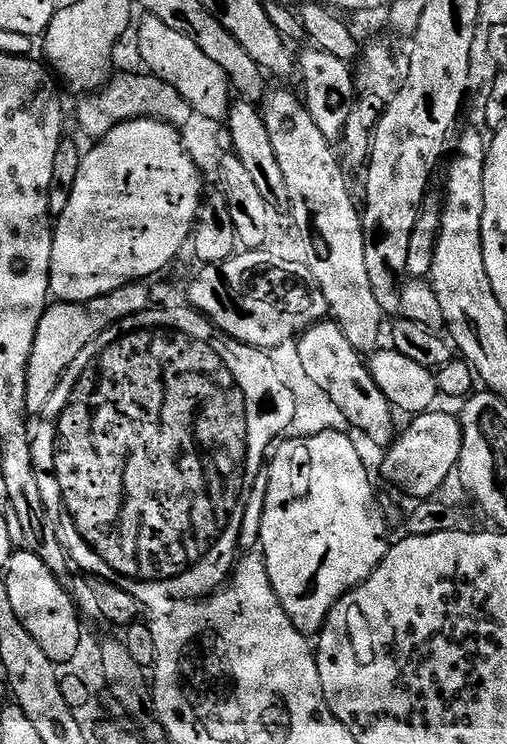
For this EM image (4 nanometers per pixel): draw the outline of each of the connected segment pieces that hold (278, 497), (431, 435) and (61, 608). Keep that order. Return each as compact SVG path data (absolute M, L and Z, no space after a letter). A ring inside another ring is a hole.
M329 431L301 440L285 439L271 453L266 468L264 513L258 548L264 557L268 581L282 610L286 610L294 627L309 638L315 637L324 627L330 610L347 592L372 577L372 571L381 564L390 547L384 516L376 509L376 496L372 493L368 468L349 436L347 431Z
M429 410L411 417L408 429L397 435L392 443L387 445L384 461L380 464L380 472L388 484L393 484L402 492L413 496L413 501L419 502L435 497L436 492L448 480L448 448L459 449L462 442L464 427L459 419L448 412Z
M13 551L7 557L8 561L8 604L12 607L11 615L22 622L22 626L42 646L46 658L50 658L57 666L68 664L80 652L80 617L72 596L59 584L54 572L47 568L44 556L35 556L32 552Z

